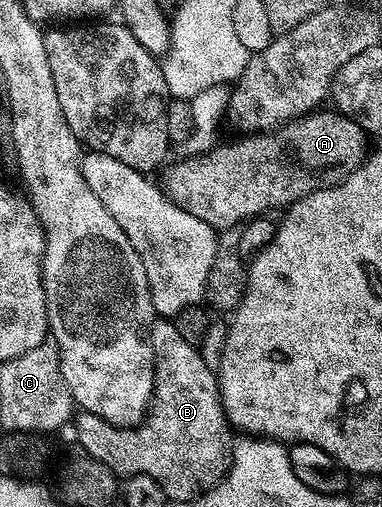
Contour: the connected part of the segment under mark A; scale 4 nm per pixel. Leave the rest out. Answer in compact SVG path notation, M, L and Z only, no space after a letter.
M313 111L295 121L281 125L275 131L265 131L259 135L244 135L234 145L211 148L199 157L177 160L177 165L168 173L166 192L174 204L182 207L190 215L202 219L211 229L223 231L236 225L243 225L259 218L267 209L280 209L293 205L298 199L310 195L330 185L338 185L350 176L366 156L364 141L366 134L348 117L339 111L322 113Z

